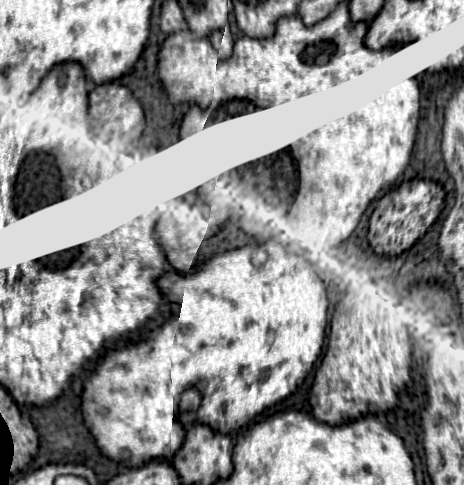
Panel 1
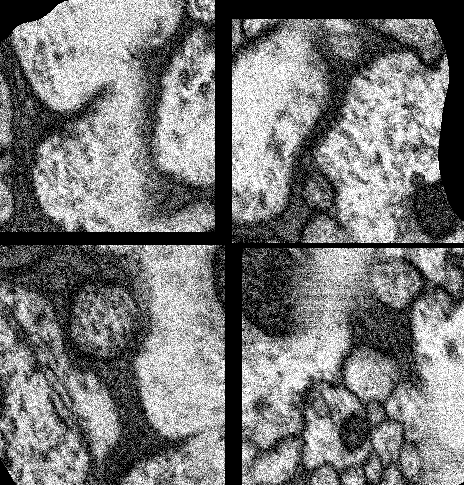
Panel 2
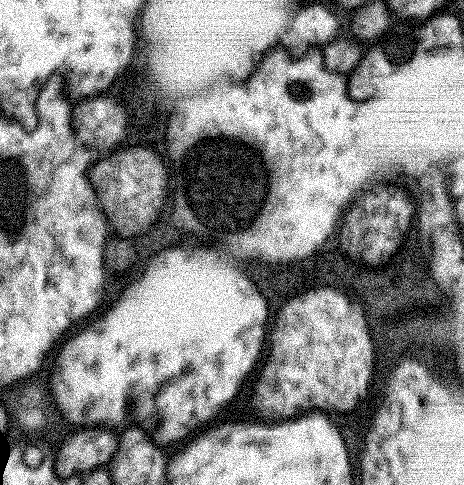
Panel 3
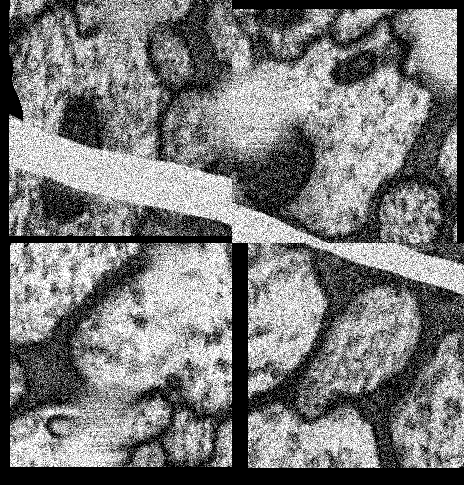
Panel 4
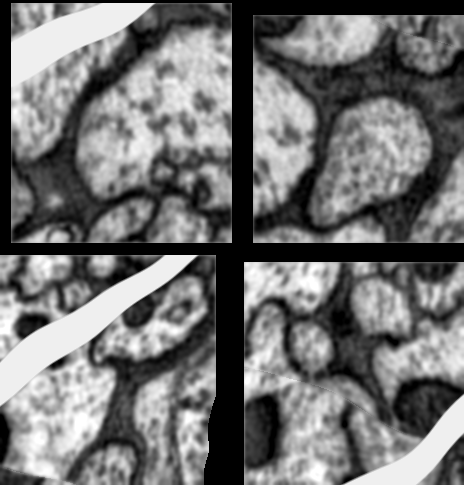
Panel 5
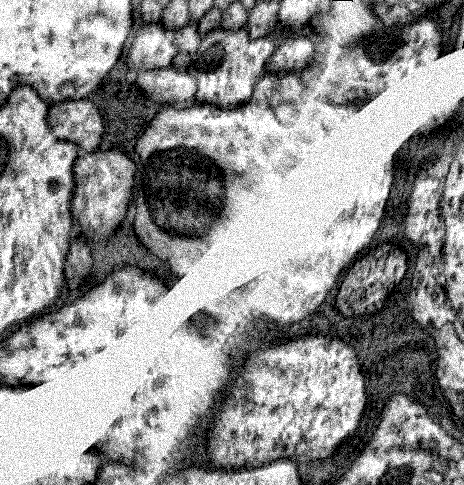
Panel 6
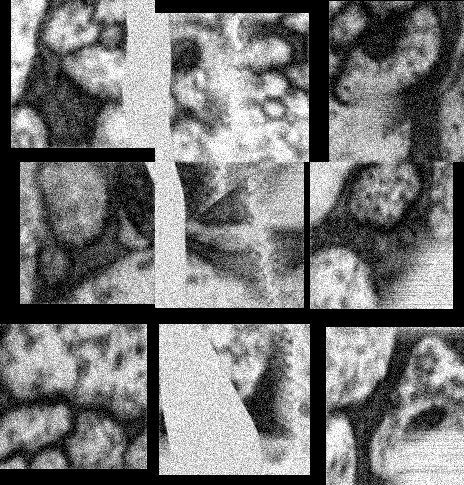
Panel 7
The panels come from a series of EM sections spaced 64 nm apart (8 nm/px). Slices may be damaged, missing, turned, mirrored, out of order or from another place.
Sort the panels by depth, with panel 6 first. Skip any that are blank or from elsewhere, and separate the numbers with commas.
6, 7, 2, 3, 5, 1, 4

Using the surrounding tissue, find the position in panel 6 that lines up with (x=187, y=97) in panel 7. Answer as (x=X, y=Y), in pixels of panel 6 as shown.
(x=206, y=90)

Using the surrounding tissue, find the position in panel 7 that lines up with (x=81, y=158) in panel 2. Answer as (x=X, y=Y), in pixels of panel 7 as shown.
(x=346, y=365)

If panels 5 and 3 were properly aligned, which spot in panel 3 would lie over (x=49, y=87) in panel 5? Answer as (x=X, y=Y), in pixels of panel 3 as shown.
(x=22, y=329)

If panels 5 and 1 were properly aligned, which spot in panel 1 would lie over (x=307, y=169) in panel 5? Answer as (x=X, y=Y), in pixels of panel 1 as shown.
(x=311, y=361)

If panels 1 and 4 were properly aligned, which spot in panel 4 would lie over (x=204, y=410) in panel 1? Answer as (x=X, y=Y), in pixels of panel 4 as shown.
(x=189, y=393)

